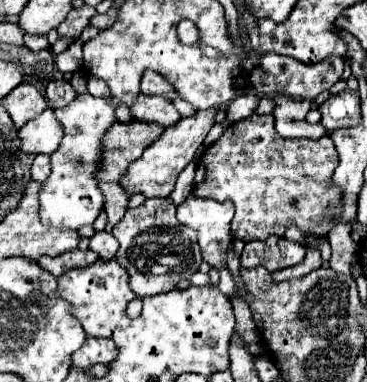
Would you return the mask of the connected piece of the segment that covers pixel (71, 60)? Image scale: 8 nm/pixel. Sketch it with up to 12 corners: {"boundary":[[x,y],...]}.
{"boundary":[[73,41],[61,55],[61,73],[73,73],[81,67],[83,41]]}

